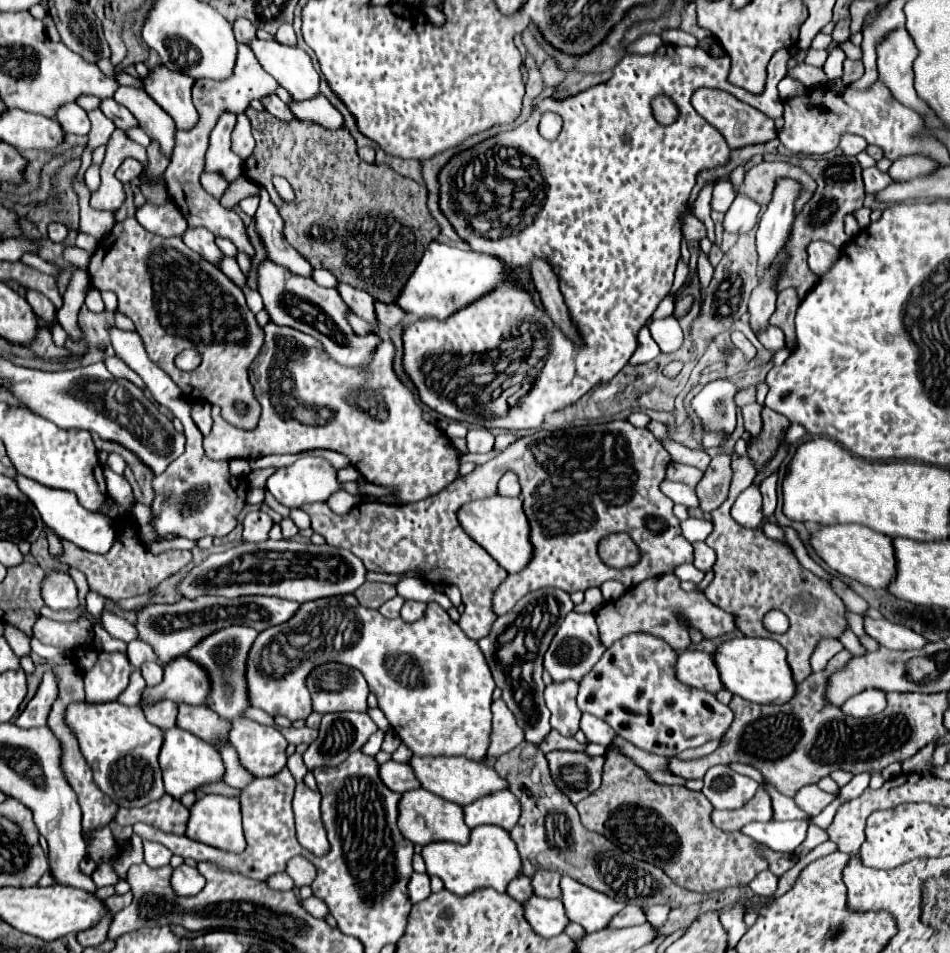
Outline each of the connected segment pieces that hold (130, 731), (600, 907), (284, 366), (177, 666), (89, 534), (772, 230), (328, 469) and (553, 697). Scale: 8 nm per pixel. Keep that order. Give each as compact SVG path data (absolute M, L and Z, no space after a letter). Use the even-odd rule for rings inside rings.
M73 702L65 710L65 724L79 742L79 748L93 770L95 784L121 808L145 806L165 794L159 774L159 750L163 732L151 726L139 706L123 706L119 702Z
M563 876L559 886L567 918L581 924L585 932L603 930L607 922L611 922L611 918L625 906L625 902L617 902L569 876Z
M269 322L265 326L265 342L249 366L249 382L253 386L255 398L261 404L259 424L253 430L235 428L221 418L219 406L213 406L213 428L203 440L205 454L213 460L255 460L267 454L297 454L313 448L329 448L345 454L367 482L393 488L393 494L403 504L433 496L457 478L459 454L437 426L423 420L421 406L417 404L411 390L395 376L391 362L393 344L387 338L379 342L367 366L349 368L335 362L315 338Z
M177 658L165 668L165 678L161 684L153 688L145 688L139 706L155 704L161 700L171 702L187 702L187 704L205 704L209 694L209 680L207 672L191 662L189 658Z
M15 476L15 482L17 482L19 490L35 504L43 522L59 538L65 538L65 540L73 542L75 546L79 546L87 552L95 552L95 554L105 554L107 550L111 550L111 546L115 542L115 536L117 536L117 526L115 526L115 522L111 522L111 518L107 518L103 514L91 514L89 510L83 510L83 506L79 506L77 498L71 496L71 492L51 490L51 488L39 484L31 478L25 478L25 476Z
M789 178L781 180L775 188L773 200L767 206L765 214L759 220L757 228L757 254L761 272L767 270L791 234L793 224L793 204L799 196L799 182L791 182Z
M305 456L297 460L295 464L287 468L279 468L269 480L267 480L267 490L277 498L287 508L299 508L303 504L311 502L327 502L331 494L341 490L341 482L337 480L337 470L327 462L325 458L315 458L315 456Z
M573 680L553 682L545 688L545 702L551 710L551 726L563 736L573 736L579 730L581 710L575 702L577 688L579 684Z

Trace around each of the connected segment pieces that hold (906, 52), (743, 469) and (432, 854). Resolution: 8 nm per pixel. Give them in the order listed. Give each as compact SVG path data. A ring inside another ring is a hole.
M901 26L889 32L877 44L879 78L887 82L889 90L899 102L911 106L919 114L933 114L931 108L919 100L913 88L913 60L917 58L917 46L909 32Z
M733 452L731 468L733 478L729 498L723 506L719 506L719 510L715 510L715 514L711 514L715 530L705 540L707 546L715 550L717 562L713 566L715 578L703 594L711 604L733 614L737 630L741 630L745 636L777 640L787 650L789 668L793 672L795 682L799 684L811 674L809 656L815 644L821 638L839 638L849 628L845 620L847 608L825 580L817 578L799 564L789 546L767 538L761 530L743 530L731 518L731 506L737 500L737 496L745 488L749 488L749 480L755 478L755 466L749 456L737 456ZM769 610L781 610L789 618L787 634L777 636L763 628L763 616Z
M477 826L471 830L469 842L465 846L453 842L431 842L421 852L427 874L439 876L447 890L467 896L477 888L495 888L497 892L505 892L507 884L521 872L521 858L515 842L511 840L507 830L499 826Z

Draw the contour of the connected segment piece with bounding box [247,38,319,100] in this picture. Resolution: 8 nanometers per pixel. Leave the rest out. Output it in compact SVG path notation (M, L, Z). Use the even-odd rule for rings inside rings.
M253 38L247 46L263 64L263 70L269 72L293 98L307 100L319 92L319 74L313 68L309 54L301 48L259 38Z

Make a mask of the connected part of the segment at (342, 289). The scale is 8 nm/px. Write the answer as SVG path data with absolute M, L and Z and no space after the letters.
M343 282L337 284L337 292L339 292L339 296L343 298L343 302L345 302L351 310L355 310L363 320L367 320L367 322L371 322L373 326L377 326L377 324L375 324L375 308L373 308L373 302L375 302L375 300L373 300L367 292L357 290L357 288L353 288L353 286L349 286L349 284L343 284Z

